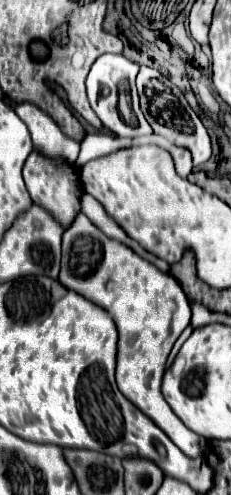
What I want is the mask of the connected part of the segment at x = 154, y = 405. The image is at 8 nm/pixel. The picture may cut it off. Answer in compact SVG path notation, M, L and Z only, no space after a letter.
M80 214L62 236L62 270L60 270L58 282L64 288L74 290L80 296L88 298L90 302L98 304L100 308L104 308L112 316L112 320L114 320L114 324L118 328L116 384L122 390L122 394L140 412L144 412L186 456L190 456L190 458L200 456L202 450L206 448L206 438L202 438L196 432L188 430L180 422L180 418L170 410L170 406L164 402L162 392L160 392L160 382L162 382L162 374L164 374L164 368L166 368L166 358L168 358L174 342L182 334L182 330L190 324L190 316L192 316L188 298L186 298L184 290L180 288L180 284L170 274L164 274L162 270L158 270L150 262L142 260L128 246L124 246L124 244L116 242L116 240L110 240L84 214Z

